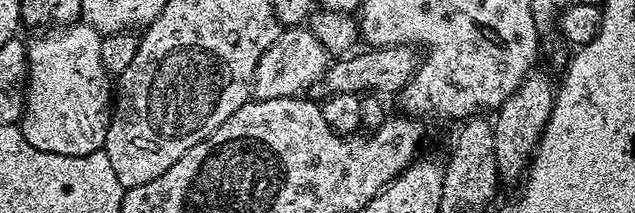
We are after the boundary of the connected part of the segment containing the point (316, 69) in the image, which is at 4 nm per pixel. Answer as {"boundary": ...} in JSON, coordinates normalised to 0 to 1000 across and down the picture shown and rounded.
{"boundary":[[[474,117],[441,136],[436,188],[430,188],[411,282],[405,282],[405,319],[395,380],[397,446],[406,469],[466,455],[509,366],[517,305],[517,244],[506,188],[493,169],[488,131]]]}

